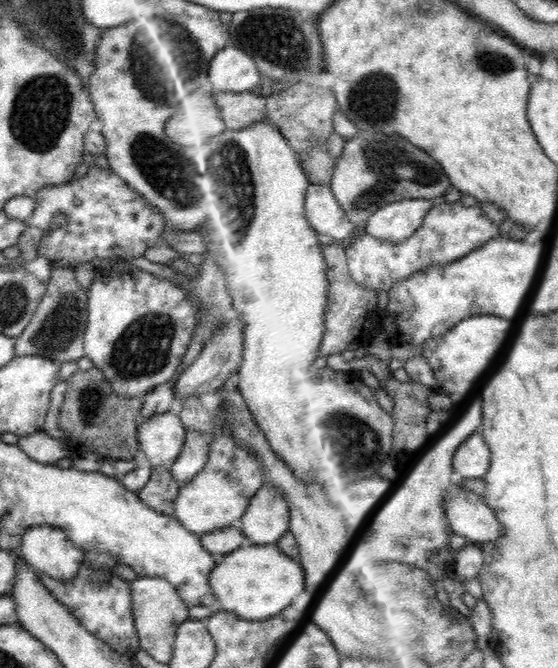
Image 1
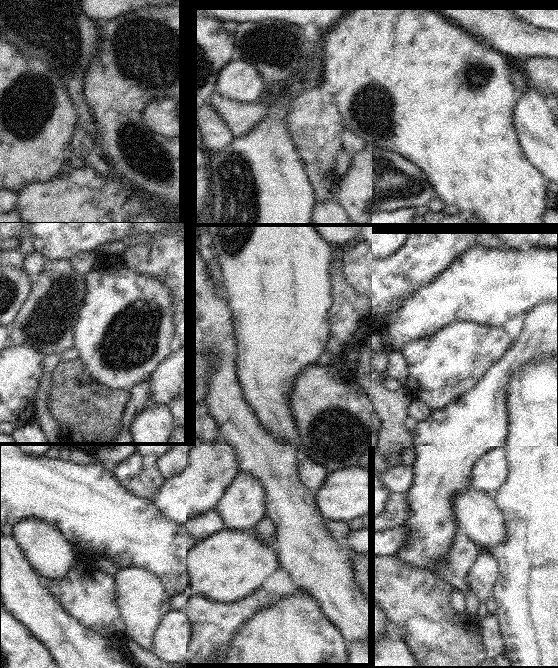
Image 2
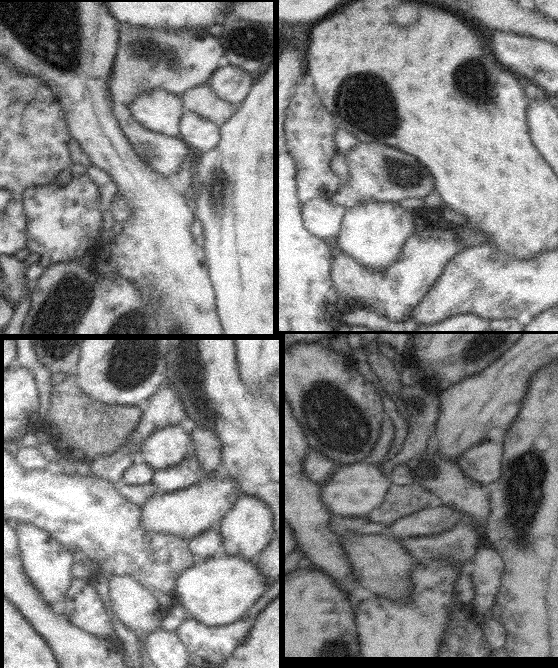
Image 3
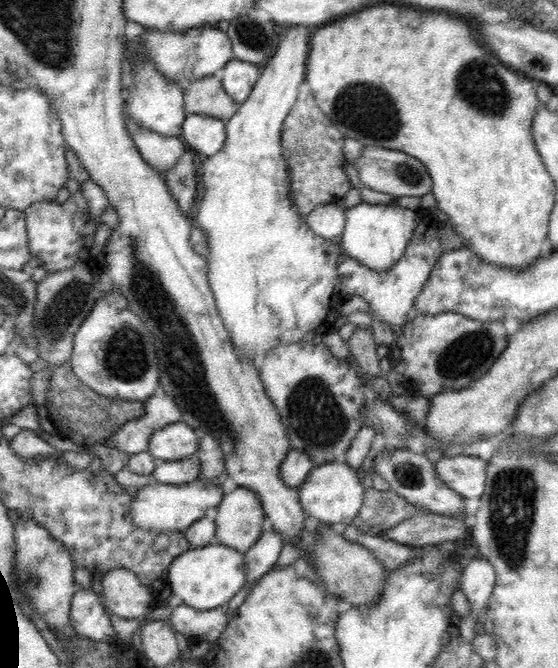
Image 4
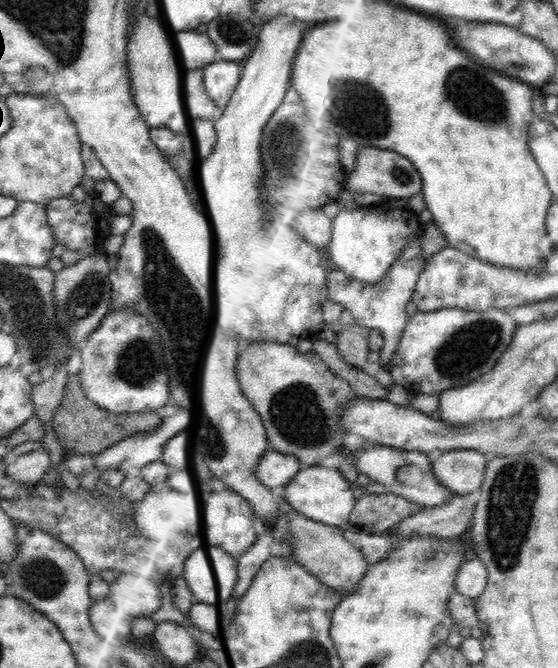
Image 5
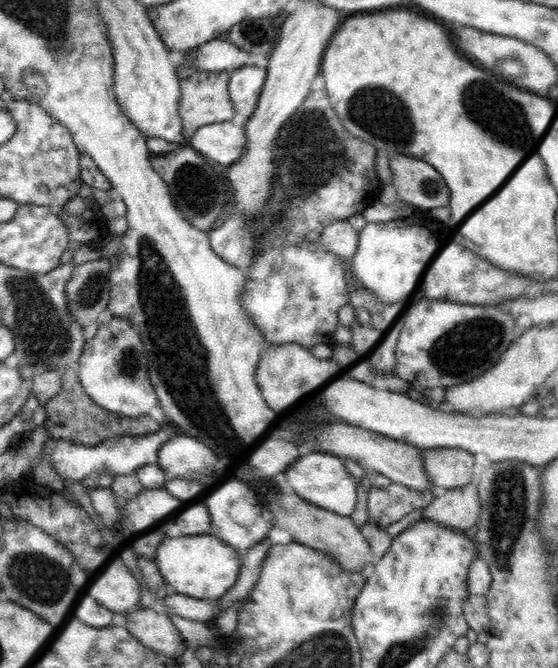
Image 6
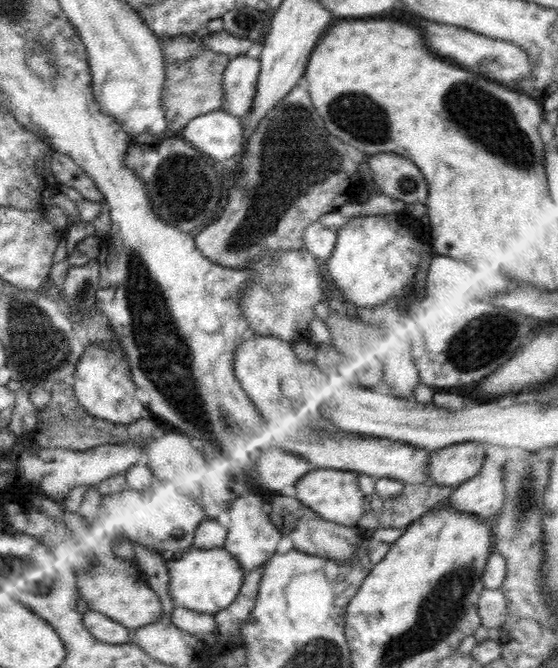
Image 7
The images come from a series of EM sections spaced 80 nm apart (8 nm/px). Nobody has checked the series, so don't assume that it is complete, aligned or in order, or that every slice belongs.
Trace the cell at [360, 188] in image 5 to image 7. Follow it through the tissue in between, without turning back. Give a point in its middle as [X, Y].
[395, 176]

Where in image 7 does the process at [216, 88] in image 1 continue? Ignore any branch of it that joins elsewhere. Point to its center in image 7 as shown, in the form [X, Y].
[240, 75]

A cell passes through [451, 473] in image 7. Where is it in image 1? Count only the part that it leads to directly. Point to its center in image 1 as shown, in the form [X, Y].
[470, 460]

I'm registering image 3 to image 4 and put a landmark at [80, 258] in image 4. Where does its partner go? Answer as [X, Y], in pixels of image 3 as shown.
[82, 247]

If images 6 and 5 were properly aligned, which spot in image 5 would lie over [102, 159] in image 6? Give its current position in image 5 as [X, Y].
[105, 153]

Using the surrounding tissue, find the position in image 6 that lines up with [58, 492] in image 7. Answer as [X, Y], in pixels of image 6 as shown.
[70, 485]

